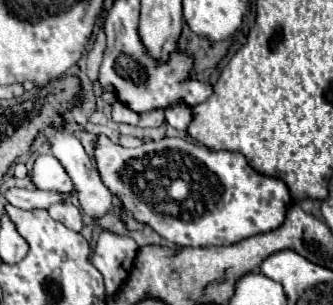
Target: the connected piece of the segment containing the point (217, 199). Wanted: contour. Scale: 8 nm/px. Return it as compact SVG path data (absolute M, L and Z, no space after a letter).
M100 135L96 145L96 163L102 183L122 201L122 207L134 215L136 221L150 225L170 243L178 247L210 247L210 245L232 245L240 239L272 231L284 221L286 209L292 199L288 187L280 179L272 179L256 173L240 153L218 151L212 153L200 143L184 139L164 137L160 141L144 143L136 149L124 149Z

